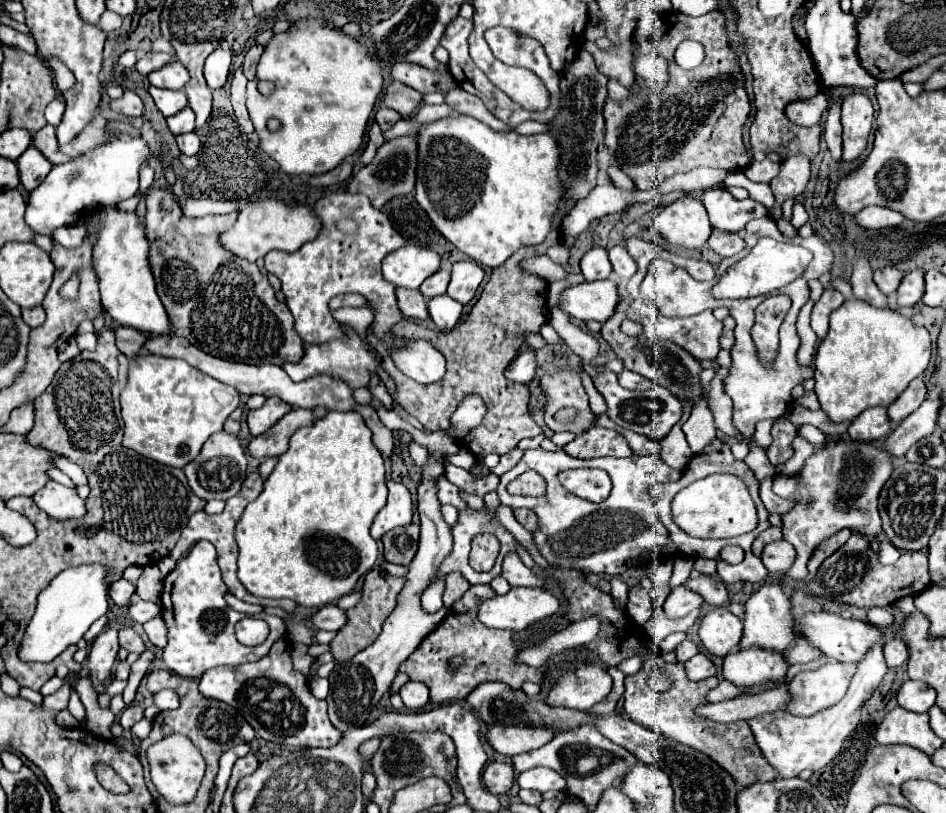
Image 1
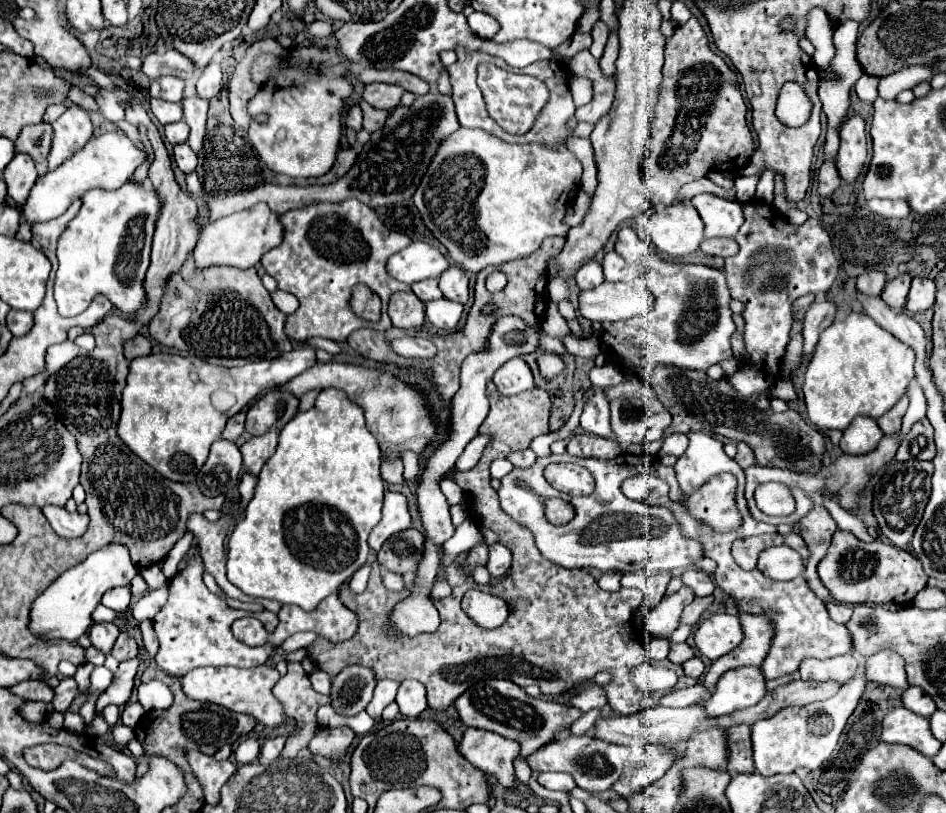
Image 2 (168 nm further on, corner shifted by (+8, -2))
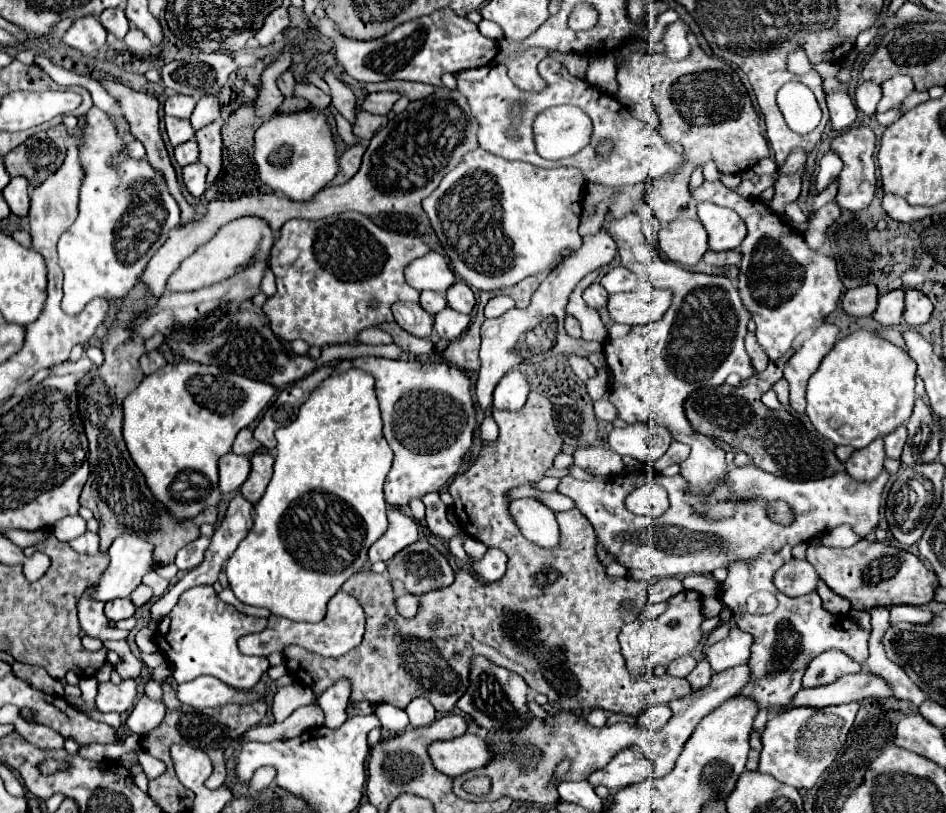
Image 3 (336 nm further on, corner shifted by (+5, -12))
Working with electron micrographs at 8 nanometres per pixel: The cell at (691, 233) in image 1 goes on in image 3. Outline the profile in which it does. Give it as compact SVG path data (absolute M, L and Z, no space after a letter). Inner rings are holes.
M673 220L659 232L659 248L681 266L695 266L707 252L707 232L699 220Z

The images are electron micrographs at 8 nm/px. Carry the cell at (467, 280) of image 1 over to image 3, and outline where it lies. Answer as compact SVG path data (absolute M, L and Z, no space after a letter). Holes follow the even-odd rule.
M457 280L457 282L447 290L445 298L447 298L447 304L449 304L453 310L463 312L463 314L471 314L473 306L475 306L475 296L473 296L471 288L469 288L465 282L461 282L461 280Z

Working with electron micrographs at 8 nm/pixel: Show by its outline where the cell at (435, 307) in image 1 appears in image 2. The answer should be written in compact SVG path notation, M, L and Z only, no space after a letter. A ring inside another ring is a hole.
M448 298L432 300L426 304L426 320L440 330L454 330L460 322L464 306L458 302L450 302Z

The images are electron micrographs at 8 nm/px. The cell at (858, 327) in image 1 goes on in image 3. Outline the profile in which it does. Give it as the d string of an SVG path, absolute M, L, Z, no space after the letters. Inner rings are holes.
M859 330L839 340L829 356L825 356L817 372L809 378L807 416L815 430L833 444L857 448L845 462L845 470L851 478L867 482L881 474L885 460L883 436L905 424L913 410L915 372L917 364L903 348L879 338L873 332Z

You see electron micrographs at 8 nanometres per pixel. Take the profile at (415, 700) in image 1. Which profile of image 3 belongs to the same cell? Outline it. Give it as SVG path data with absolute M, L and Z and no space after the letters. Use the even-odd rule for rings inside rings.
M415 698L409 702L409 706L405 708L405 712L409 714L409 722L411 726L427 726L435 720L435 708L431 706L431 702L427 698Z

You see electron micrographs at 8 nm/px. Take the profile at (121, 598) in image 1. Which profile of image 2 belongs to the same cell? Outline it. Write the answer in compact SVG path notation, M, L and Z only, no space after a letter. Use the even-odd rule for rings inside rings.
M114 588L114 590L108 590L104 596L102 596L102 604L116 610L116 612L124 612L130 604L130 590L128 588Z

